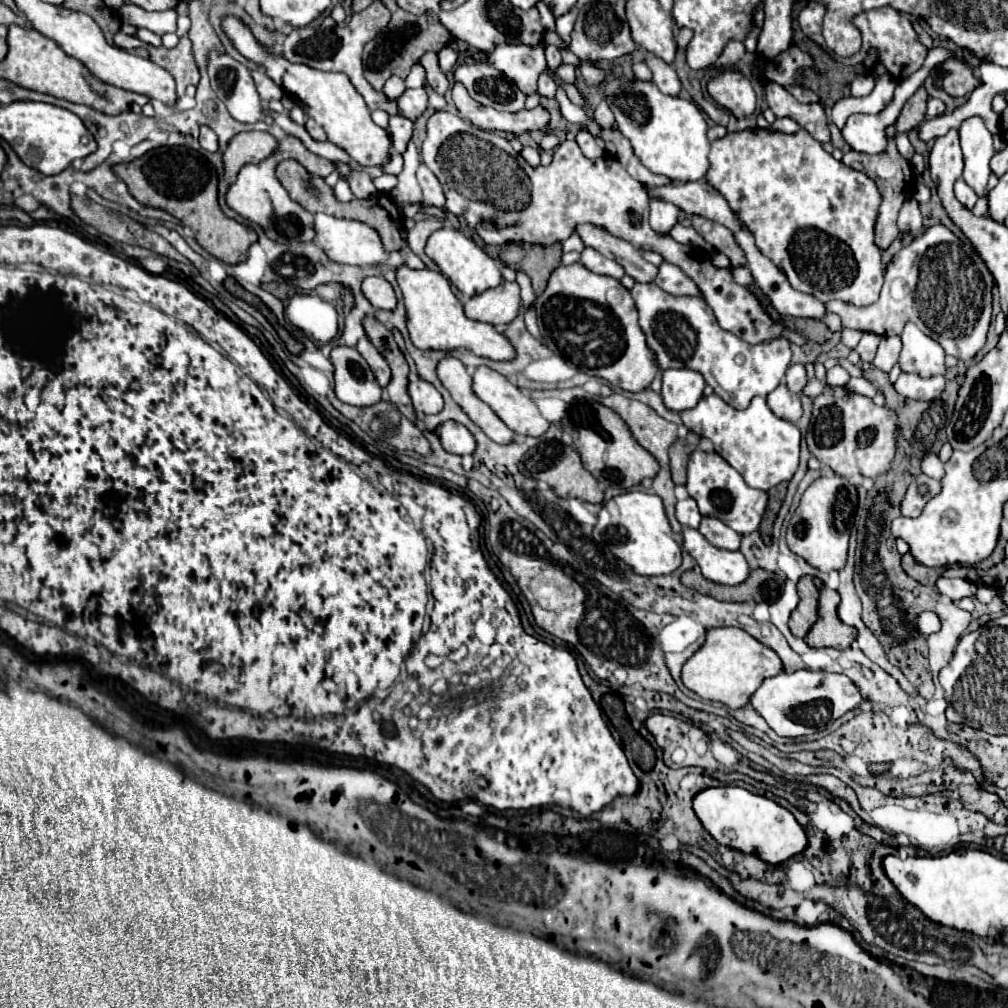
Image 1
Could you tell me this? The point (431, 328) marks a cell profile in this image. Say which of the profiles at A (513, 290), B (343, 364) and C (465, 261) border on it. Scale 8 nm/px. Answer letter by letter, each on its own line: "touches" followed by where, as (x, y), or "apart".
A: touches (477, 320)
B: apart
C: touches (447, 279)

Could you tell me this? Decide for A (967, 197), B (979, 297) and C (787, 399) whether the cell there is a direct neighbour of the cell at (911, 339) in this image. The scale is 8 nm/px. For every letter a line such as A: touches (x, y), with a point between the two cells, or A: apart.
A: apart
B: touches (924, 333)
C: apart

